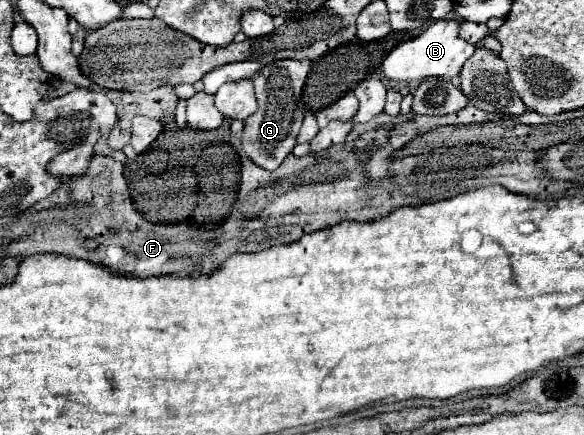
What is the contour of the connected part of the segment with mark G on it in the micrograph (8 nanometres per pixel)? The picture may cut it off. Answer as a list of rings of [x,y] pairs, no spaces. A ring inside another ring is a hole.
[[[281,59],[265,65],[259,73],[253,75],[259,109],[245,121],[245,131],[241,141],[251,161],[263,169],[269,169],[269,171],[277,169],[297,143],[295,139],[301,129],[301,121],[305,113],[301,105],[301,89],[305,85],[309,69],[311,69],[309,59],[301,59],[301,61]]]

